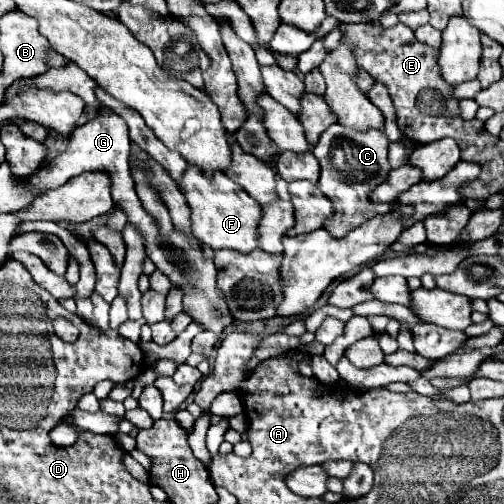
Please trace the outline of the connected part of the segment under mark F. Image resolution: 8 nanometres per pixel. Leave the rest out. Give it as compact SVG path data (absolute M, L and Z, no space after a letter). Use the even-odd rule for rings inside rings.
M194 165L186 167L186 173L176 181L178 189L186 197L186 203L190 207L190 221L192 221L192 233L196 239L200 239L210 249L236 249L242 253L250 253L258 247L258 221L260 221L260 205L254 201L238 183L230 181L222 171L214 171L210 179L204 177L202 169L196 169Z

